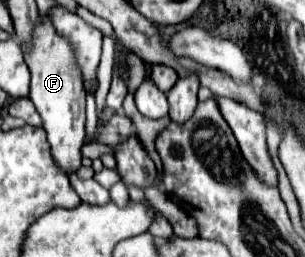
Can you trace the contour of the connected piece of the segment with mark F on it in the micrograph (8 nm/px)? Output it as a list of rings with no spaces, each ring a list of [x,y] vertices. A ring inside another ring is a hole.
[[[43,16],[43,22],[35,26],[33,46],[23,50],[25,62],[31,70],[29,98],[33,100],[43,120],[55,166],[65,174],[73,174],[81,168],[81,146],[85,144],[85,90],[73,48],[65,38],[55,32],[51,20]]]

